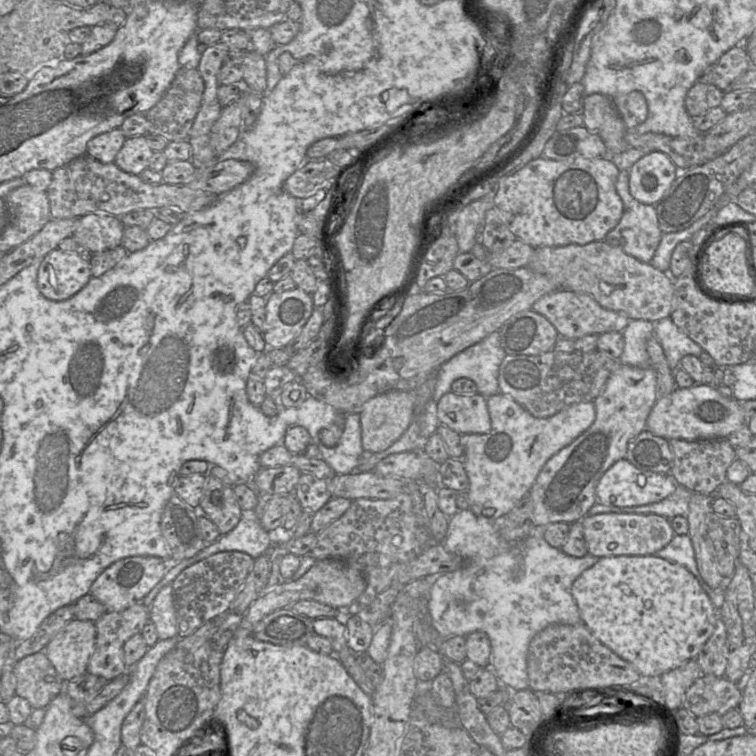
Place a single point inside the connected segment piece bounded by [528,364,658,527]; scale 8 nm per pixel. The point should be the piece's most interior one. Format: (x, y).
(565, 489)

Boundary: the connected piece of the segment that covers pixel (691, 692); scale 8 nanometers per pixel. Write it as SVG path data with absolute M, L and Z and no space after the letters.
M702 675L687 689L682 707L695 717L723 714L737 708L741 699L742 691L737 683L725 677Z

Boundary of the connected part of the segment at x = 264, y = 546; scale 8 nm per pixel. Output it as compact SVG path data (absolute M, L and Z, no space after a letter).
M254 510L242 512L242 518L227 534L220 537L199 551L193 557L183 559L189 567L215 553L225 551L244 552L254 560L263 555L271 547L268 531L260 524Z

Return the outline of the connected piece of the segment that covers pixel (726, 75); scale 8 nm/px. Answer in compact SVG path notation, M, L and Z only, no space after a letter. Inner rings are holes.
M736 45L722 54L715 62L713 84L727 91L734 80L751 67L744 45Z

